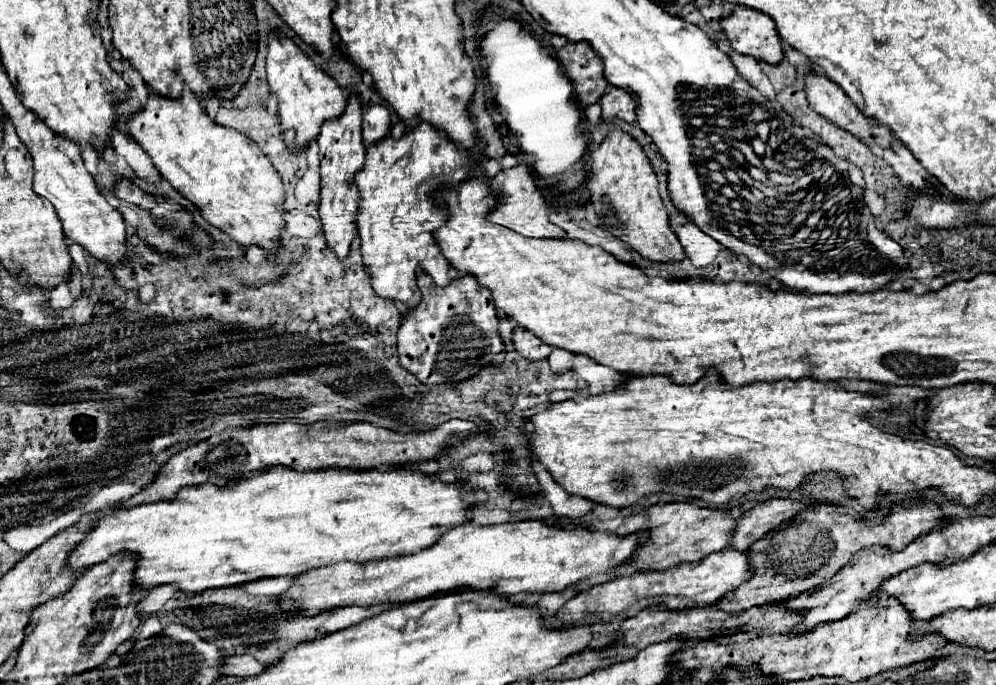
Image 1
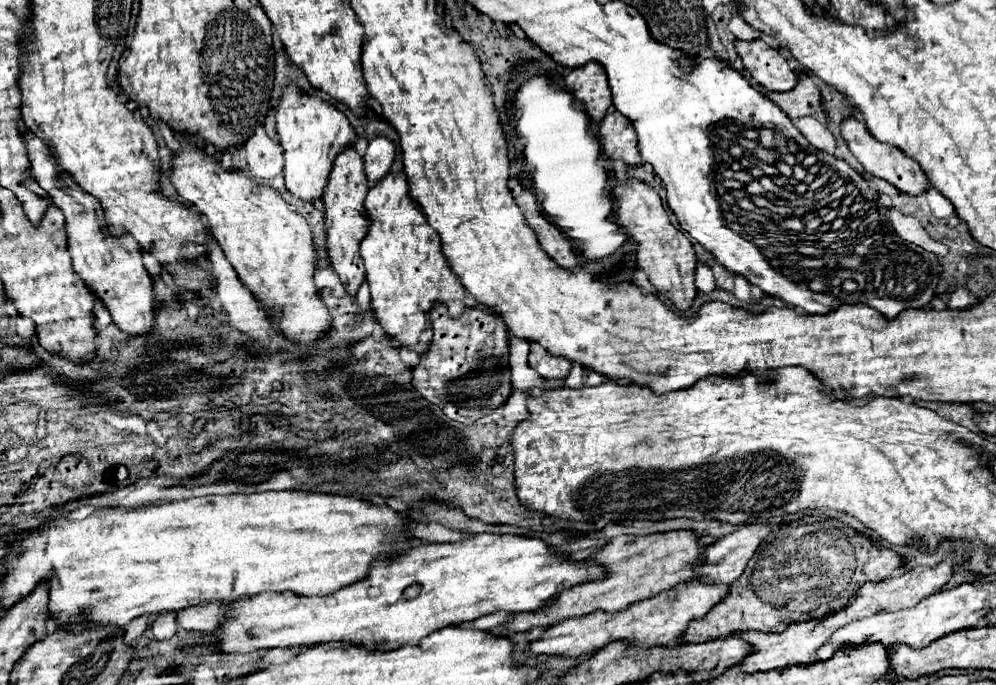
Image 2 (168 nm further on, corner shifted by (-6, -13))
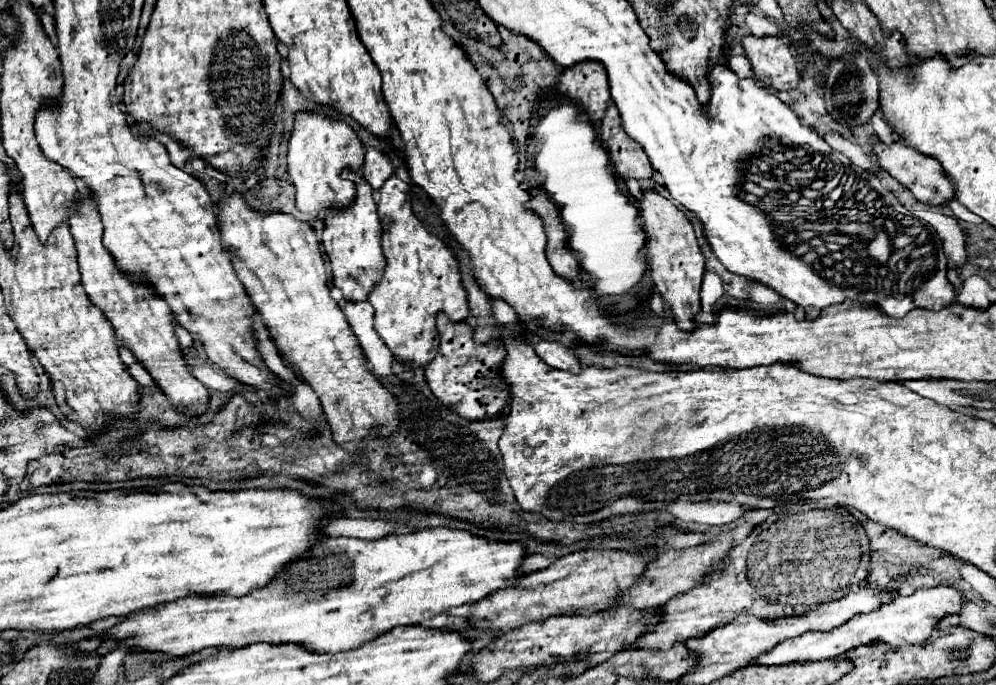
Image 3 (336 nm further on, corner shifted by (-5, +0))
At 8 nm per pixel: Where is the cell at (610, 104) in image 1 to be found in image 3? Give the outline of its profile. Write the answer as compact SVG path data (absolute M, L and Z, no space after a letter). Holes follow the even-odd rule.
M614 103L606 109L600 131L602 131L600 133L602 141L608 149L610 161L614 163L616 173L622 179L630 179L630 177L646 179L646 177L654 175L654 169L648 163L648 157L644 155L644 149L626 135L618 107Z

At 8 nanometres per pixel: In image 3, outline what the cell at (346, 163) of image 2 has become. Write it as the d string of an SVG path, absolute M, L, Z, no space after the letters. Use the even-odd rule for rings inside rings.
M344 169L342 179L348 179L356 185L356 197L348 207L330 207L326 209L322 245L332 265L334 285L342 289L344 299L364 301L372 291L376 279L380 279L384 271L384 255L382 255L382 227L376 213L376 203L372 195L372 187L362 179L360 171Z

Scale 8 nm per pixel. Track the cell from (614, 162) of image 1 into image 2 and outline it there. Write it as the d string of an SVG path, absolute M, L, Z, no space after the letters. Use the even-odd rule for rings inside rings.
M627 180L613 190L613 200L615 200L617 222L629 234L629 238L635 242L637 264L649 276L649 282L657 288L659 294L665 294L675 304L675 308L679 308L683 312L689 310L697 296L695 250L693 250L693 244L687 238L687 234L681 234L669 222L657 190L639 180Z

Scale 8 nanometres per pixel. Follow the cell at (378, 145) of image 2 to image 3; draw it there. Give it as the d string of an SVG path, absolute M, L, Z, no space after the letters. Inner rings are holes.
M370 147L366 149L366 159L364 159L364 165L362 165L362 177L370 183L372 189L380 189L380 185L392 175L392 161L390 157L376 149L376 147Z

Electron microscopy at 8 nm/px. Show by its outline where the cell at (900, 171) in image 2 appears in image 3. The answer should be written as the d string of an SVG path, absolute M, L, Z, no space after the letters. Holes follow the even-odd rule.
M872 137L872 153L878 159L878 165L888 171L894 179L898 179L904 187L908 187L912 191L912 195L922 201L922 203L932 203L932 205L944 205L946 201L950 201L952 195L952 183L948 181L948 177L944 175L940 163L936 163L936 159L928 157L928 155L920 155L916 149L906 147L902 141L894 141L892 145L886 145L884 141Z

